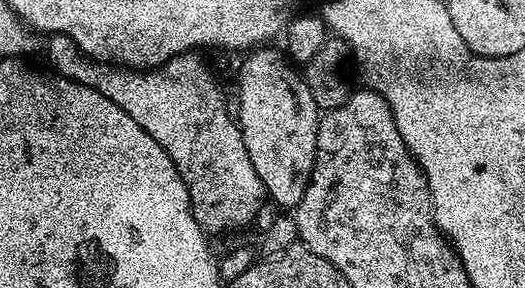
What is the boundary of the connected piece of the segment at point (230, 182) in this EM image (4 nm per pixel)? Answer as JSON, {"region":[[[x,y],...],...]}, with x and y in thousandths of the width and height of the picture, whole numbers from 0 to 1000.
{"region":[[[126,122],[93,125],[88,177],[103,215],[101,243],[124,274],[141,274],[164,302],[183,309],[183,323],[198,323],[206,351],[229,365],[320,545],[328,545],[328,573],[343,601],[350,642],[358,656],[362,688],[362,733],[381,781],[381,795],[394,819],[410,823],[421,802],[438,802],[444,788],[469,788],[491,747],[499,719],[499,691],[509,688],[503,642],[480,576],[480,545],[472,545],[472,517],[465,517],[465,476],[455,448],[448,403],[430,375],[423,347],[423,316],[408,278],[404,250],[392,236],[392,219],[383,205],[383,188],[356,184],[322,205],[307,233],[291,240],[257,240],[234,233],[213,219],[198,219],[190,205],[175,205],[156,188],[149,160]]]}

